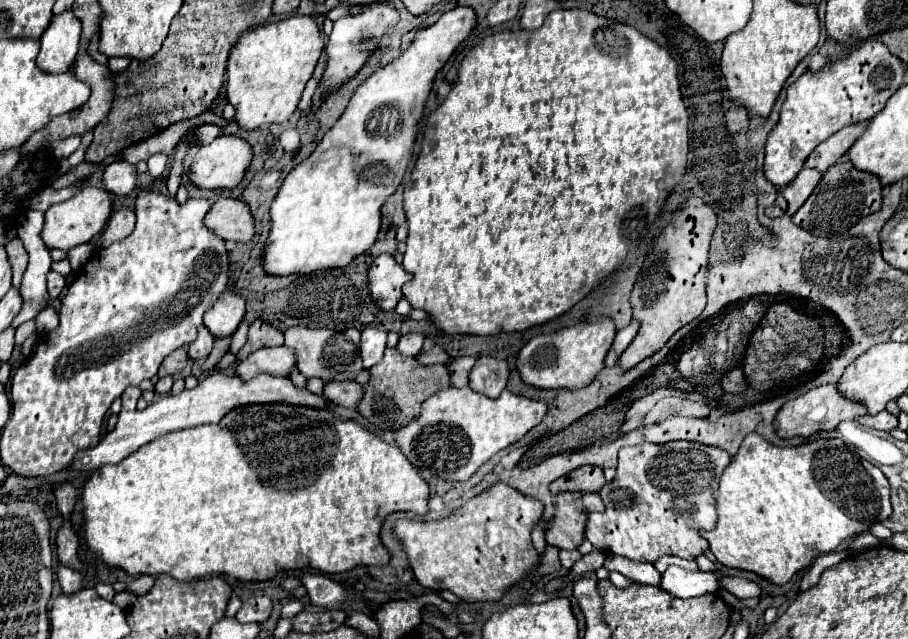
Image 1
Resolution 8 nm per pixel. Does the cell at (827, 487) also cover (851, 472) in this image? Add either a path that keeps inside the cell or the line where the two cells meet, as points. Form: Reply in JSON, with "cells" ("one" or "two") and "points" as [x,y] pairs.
{"cells":"one","points":[[841,480]]}

